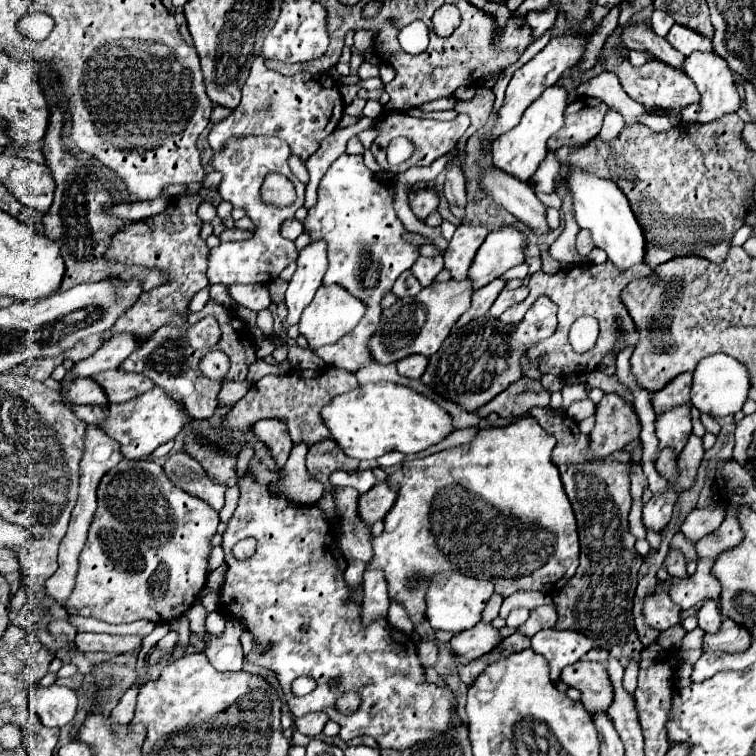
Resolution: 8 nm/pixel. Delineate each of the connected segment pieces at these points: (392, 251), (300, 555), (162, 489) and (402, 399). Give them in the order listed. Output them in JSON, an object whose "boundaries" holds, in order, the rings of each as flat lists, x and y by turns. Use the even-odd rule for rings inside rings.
{"boundaries":[[[342,153,322,177,318,187,318,203,308,211,308,217,304,219,304,229,310,233,312,241,324,239,328,243,330,265,322,283,338,283,368,303,368,311,354,331,344,335,334,345,316,349,316,355,322,357,326,365,352,373,374,361,370,353,370,339,380,327,380,301,388,291,392,291,398,275,410,269,418,259,418,245,406,243,402,239,404,227,392,209,392,193,394,191,390,187,390,181,378,179,364,165,362,155]],[[244,475,240,481,240,501,238,507,228,521,228,529,222,541,228,573,226,583,220,589,220,613,226,617,240,617,248,631,254,633,256,643,254,649,246,655,260,667,266,667,276,673,278,683,284,691,284,699,294,717,304,717,314,711,326,711,332,721,340,723,342,739,350,741,354,737,370,735,374,737,382,749,406,749,416,741,430,739,432,735,444,731,444,727,452,725,452,709,456,705,456,697,450,689,442,689,424,679,422,665,418,661,416,643,404,631,394,629,392,625,374,623,372,627,360,627,360,595,362,589,352,591,344,583,346,559,340,555,336,539,330,535,330,523,318,507,302,507,294,505,282,497,276,497,268,491,268,487,258,487,250,475],[240,537,254,537,258,541,256,553,240,561,232,555,232,547,240,541],[348,595,354,595,354,603,344,603],[302,625,308,625,304,631],[298,677,312,677,316,681,316,689,304,697,292,693,292,681],[340,677,342,683,338,689,330,689,328,681],[344,693,358,693,360,707,346,715,336,709,336,701]],[[130,459,120,461,118,467,108,471,100,481,98,509,88,533,88,543,80,553,76,587,66,609,114,625,138,619,170,623,182,617,206,587,212,537,216,535,218,523,218,513,208,507,208,503,174,487,160,465]],[[366,383,350,393,338,395,322,411,332,439,354,459,378,459,388,451,400,451,404,455,416,455,440,441,452,431,452,417,430,397,416,393,410,387,398,383]]]}

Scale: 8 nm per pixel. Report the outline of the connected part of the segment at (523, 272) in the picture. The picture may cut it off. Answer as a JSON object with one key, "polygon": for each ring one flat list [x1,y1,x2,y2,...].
{"polygon":[[522,263,522,265,518,265,506,271,500,278,504,280,526,279,526,275,528,275,528,265]]}

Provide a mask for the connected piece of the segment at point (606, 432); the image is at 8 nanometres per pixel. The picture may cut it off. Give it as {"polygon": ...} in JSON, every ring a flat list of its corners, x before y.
{"polygon":[[606,393,596,405,596,425,590,433,588,459,602,459,638,439,642,423,630,401,618,393]]}

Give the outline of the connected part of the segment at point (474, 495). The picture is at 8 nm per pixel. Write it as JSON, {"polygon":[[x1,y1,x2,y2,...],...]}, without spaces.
{"polygon":[[526,417,520,419,512,425,506,427,498,427,498,429,480,429,476,439,466,445,464,449,446,449,440,451,436,455,424,457,424,459,414,459,414,461,406,461,402,463,402,481,398,487,398,497,394,507,390,509,390,513,384,519,384,533,380,537,372,539,372,549,374,549,374,557,370,563,366,563,366,569,380,569,384,573,384,579,388,583,388,595,394,603,402,605,414,627,418,627,424,617,426,617,426,591,428,585,432,581,432,577,436,573,444,573,444,571,458,571,464,573,468,577,476,577,476,579,484,579,484,581,492,581,496,587,496,593,502,593,504,597,516,593,516,591,540,591,540,593,548,593,548,587,556,587,558,583,564,583,566,579,572,579,578,567,578,557,580,557,580,543,578,543,578,531,576,531,576,517,572,513,571,503,566,497,564,487,562,487,562,479,560,479,560,471,558,467,552,463,552,451,556,447,556,439,546,433,538,421,534,417]]}

